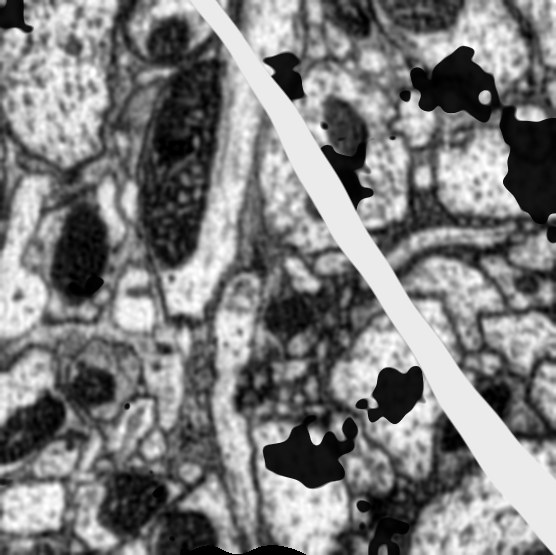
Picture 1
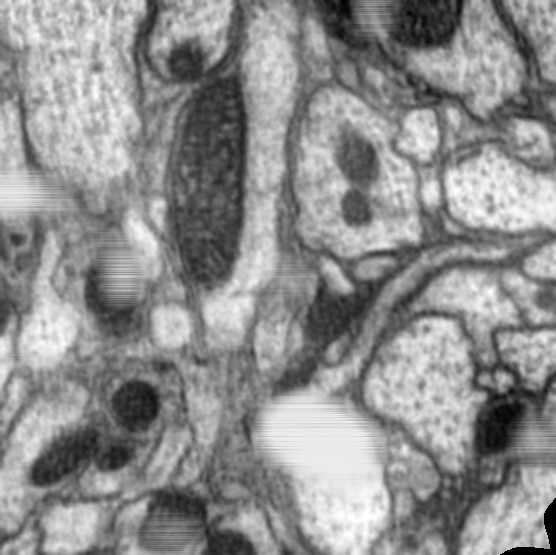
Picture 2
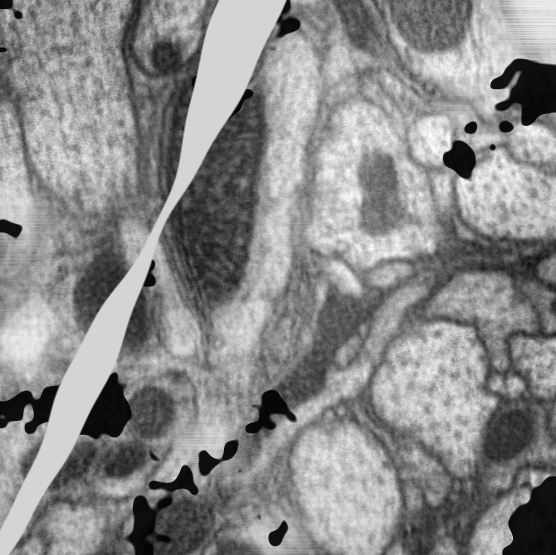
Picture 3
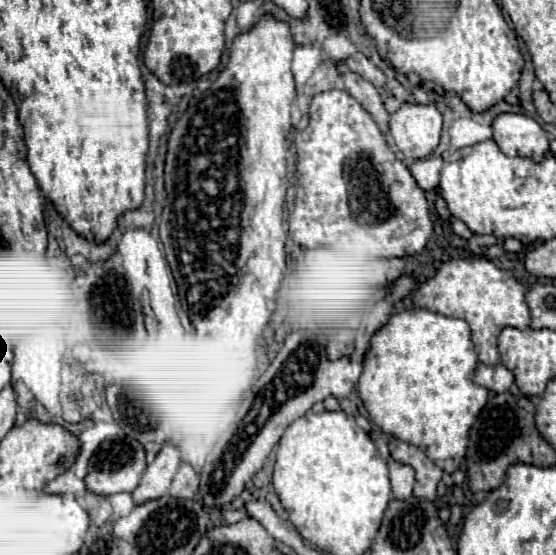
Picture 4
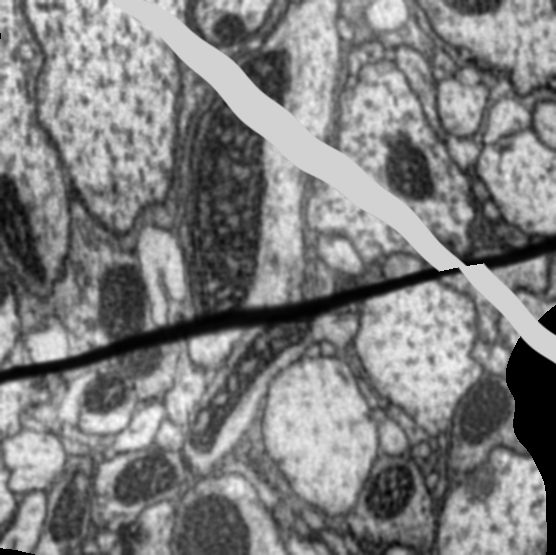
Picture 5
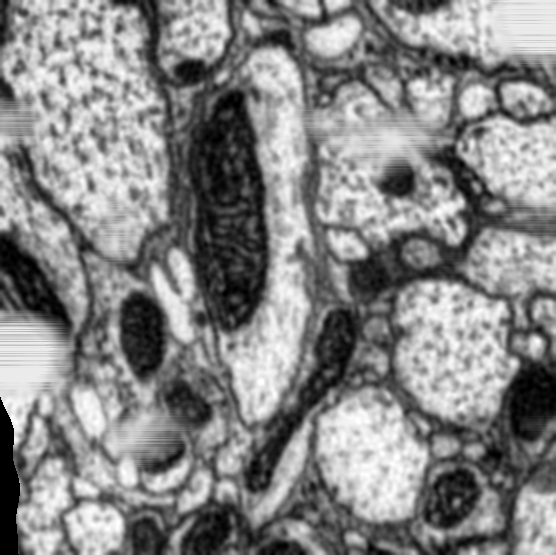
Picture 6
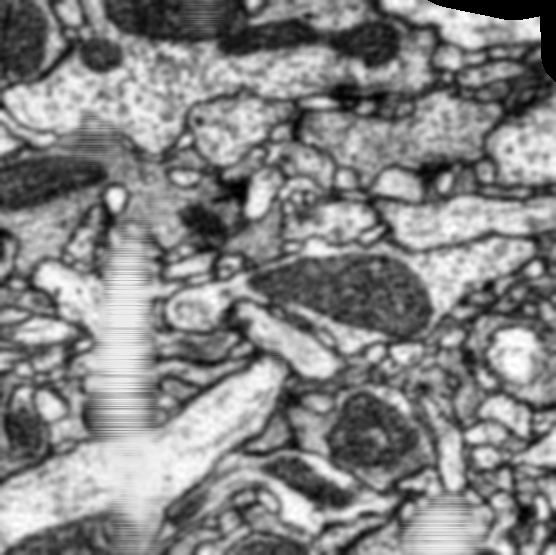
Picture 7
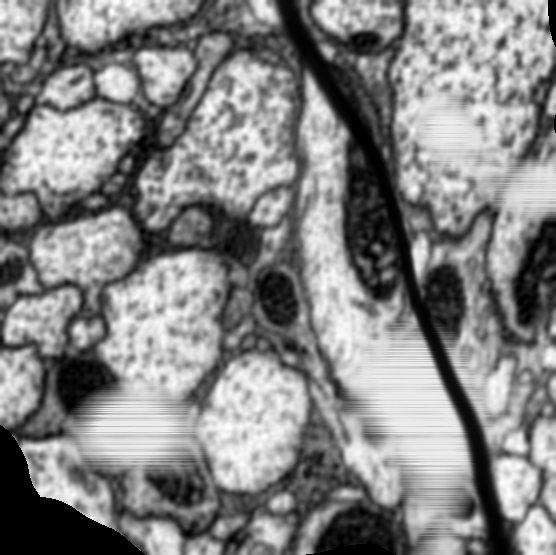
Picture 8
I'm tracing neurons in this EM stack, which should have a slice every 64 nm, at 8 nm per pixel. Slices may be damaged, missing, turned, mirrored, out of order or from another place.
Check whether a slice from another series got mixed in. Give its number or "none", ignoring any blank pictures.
7

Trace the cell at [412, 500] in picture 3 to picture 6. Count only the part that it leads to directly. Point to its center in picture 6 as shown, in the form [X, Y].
[445, 446]

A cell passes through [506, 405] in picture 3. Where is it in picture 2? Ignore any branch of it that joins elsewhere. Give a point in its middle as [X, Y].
[509, 428]

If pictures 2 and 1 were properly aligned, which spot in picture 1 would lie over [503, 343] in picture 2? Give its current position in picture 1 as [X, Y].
[489, 327]

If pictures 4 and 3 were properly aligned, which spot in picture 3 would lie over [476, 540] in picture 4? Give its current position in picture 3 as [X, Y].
[485, 545]

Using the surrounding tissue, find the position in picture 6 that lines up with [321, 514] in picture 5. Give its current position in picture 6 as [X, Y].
[383, 536]

